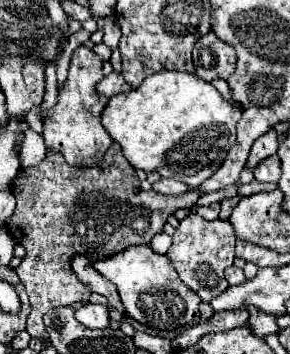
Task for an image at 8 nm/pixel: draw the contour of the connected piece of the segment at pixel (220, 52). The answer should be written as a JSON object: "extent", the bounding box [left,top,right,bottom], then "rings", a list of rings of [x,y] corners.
{"extent":[193,31,237,81],"rings":[[[209,31],[197,39],[193,47],[193,65],[195,73],[205,81],[227,79],[235,71],[237,55],[229,43],[217,39],[217,35]]]}

